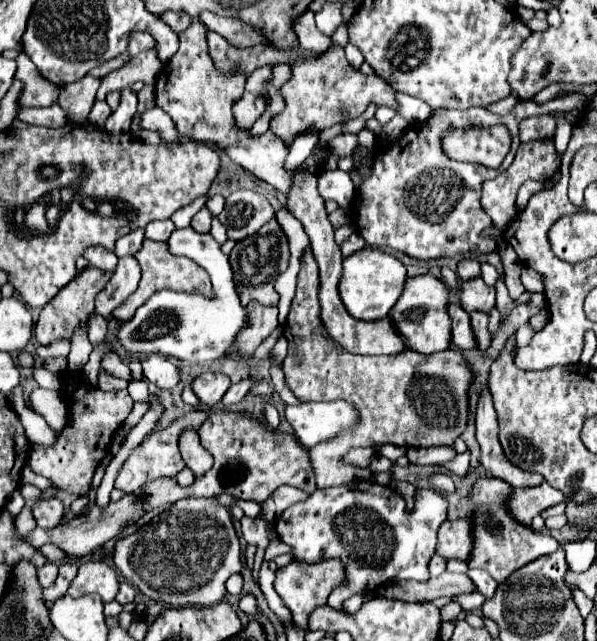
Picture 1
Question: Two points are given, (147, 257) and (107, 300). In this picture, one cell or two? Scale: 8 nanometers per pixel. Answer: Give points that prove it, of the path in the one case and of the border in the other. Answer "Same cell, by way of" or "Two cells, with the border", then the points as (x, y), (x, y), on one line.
Two cells, with the border (112, 318), (113, 312), (136, 291), (142, 278), (140, 264), (134, 259), (134, 256)

